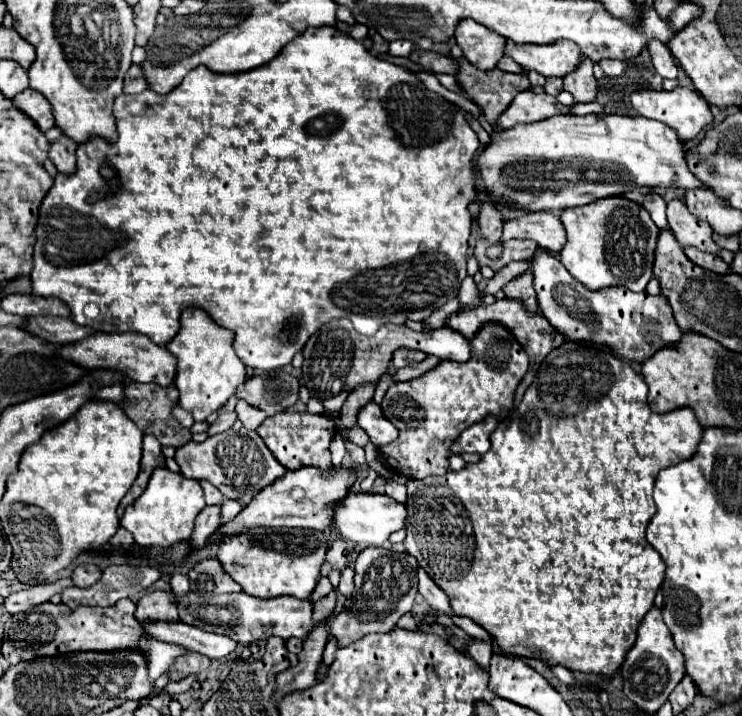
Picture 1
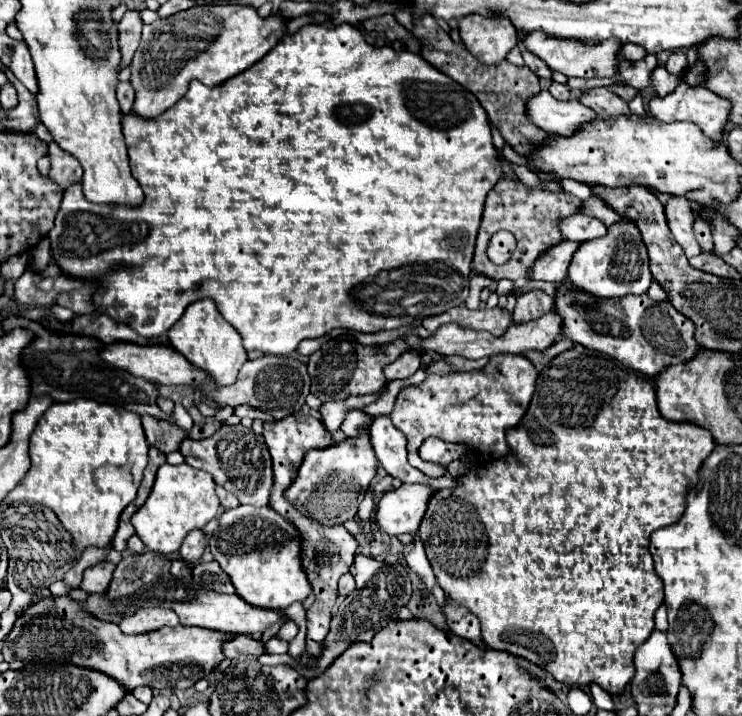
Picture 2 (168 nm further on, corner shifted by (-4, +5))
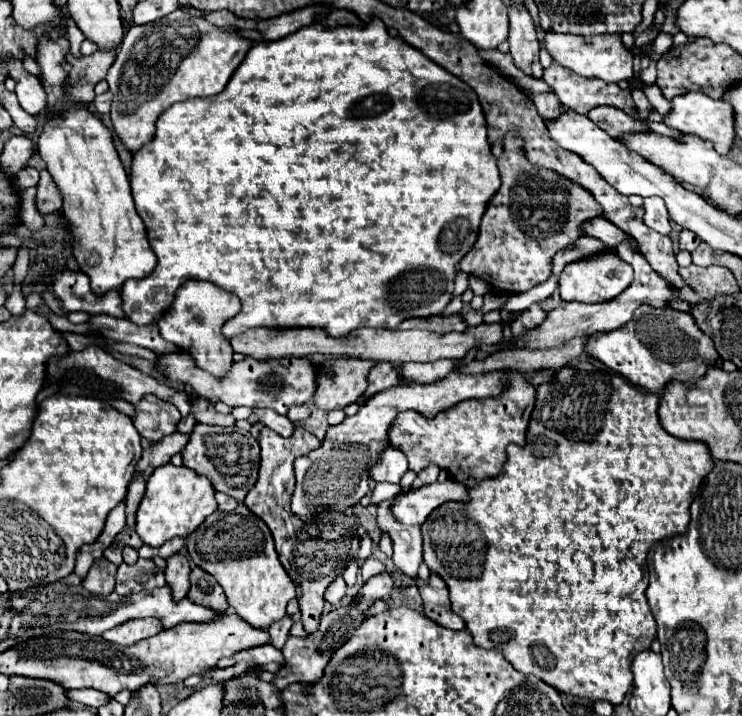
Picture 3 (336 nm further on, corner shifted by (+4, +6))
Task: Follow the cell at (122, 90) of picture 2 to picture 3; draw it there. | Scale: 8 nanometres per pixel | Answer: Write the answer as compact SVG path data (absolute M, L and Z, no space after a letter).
M103 93L103 95L97 95L95 101L93 101L93 107L95 107L95 113L97 115L105 115L109 113L109 107L111 107L111 93Z

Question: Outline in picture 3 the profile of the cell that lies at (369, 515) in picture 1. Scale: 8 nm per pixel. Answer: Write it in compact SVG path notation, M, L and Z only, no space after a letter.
M435 481L421 489L411 489L405 495L395 497L393 513L405 525L423 525L433 509L441 507L447 501L469 501L467 485L459 481Z

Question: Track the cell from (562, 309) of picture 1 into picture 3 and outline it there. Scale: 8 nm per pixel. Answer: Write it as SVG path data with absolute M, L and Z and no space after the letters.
M641 305L635 317L617 331L595 333L587 341L585 353L623 375L631 385L649 393L663 393L673 381L693 385L707 373L709 365L719 361L711 337L697 327L689 313L677 309L651 309L649 305Z

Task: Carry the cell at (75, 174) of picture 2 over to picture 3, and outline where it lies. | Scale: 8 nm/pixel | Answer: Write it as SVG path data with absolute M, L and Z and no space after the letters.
M41 171L41 179L39 179L39 185L37 185L35 205L37 205L41 215L57 213L61 209L59 189L55 189L55 183L51 181L51 175L47 171Z

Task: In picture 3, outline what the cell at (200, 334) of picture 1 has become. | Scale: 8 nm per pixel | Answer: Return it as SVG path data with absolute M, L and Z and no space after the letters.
M187 281L177 289L171 307L161 319L157 319L157 327L165 341L175 343L181 351L189 353L195 363L201 365L201 369L209 369L209 373L221 377L229 373L233 363L233 349L223 337L221 327L225 321L235 317L239 309L241 301L233 293L207 281Z

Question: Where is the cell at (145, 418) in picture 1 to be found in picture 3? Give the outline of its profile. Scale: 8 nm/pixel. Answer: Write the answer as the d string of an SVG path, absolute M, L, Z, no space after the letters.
M199 397L199 399L193 401L191 413L197 417L199 423L205 423L205 425L223 425L223 427L233 427L235 425L235 419L231 415L219 413L213 407L213 403L207 401L205 397Z

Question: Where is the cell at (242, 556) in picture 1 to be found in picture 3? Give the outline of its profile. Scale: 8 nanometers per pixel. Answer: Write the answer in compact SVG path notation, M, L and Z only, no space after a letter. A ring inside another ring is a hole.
M245 505L233 513L215 511L187 537L189 559L203 571L215 577L227 595L229 607L247 623L267 629L271 623L285 617L287 603L295 597L295 585L287 577L275 553L273 537L267 525L255 517ZM231 553L257 553L251 557L233 557Z

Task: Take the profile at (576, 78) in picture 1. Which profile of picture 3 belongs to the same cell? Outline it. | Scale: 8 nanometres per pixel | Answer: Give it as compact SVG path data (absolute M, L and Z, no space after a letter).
M599 107L591 113L587 113L587 117L599 129L607 131L607 135L613 137L615 141L621 141L625 133L645 133L645 131L649 131L647 121L631 119L631 117L627 117L627 113L623 113L619 109L611 109L611 107Z

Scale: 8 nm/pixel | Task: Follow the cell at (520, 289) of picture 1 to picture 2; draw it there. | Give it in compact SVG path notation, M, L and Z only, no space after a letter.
M529 290L517 296L517 306L513 310L515 322L529 322L541 318L553 310L553 298L543 290Z

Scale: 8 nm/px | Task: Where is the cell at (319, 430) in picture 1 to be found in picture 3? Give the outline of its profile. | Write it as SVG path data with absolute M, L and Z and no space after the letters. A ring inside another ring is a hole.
M269 427L261 429L259 435L261 445L261 467L259 467L259 479L255 487L247 493L243 499L245 507L255 513L259 519L267 523L267 527L273 533L275 549L279 555L281 565L285 567L287 575L297 587L297 601L303 613L303 625L307 633L313 633L319 627L321 611L325 605L323 593L325 589L347 569L349 561L357 555L359 549L359 533L355 519L347 513L327 511L327 513L313 513L313 517L301 521L291 511L291 495L295 491L295 475L293 475L293 459L299 455L305 455L321 445L321 441L305 431L303 427L295 427L293 437L285 439L271 431ZM329 533L337 535L337 541L331 539Z

